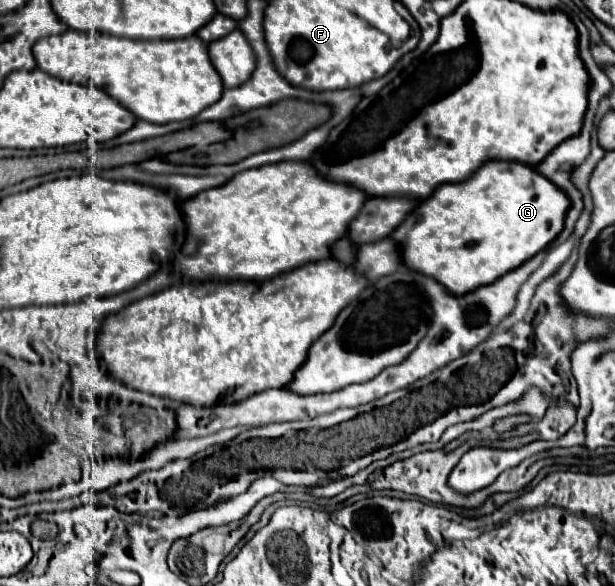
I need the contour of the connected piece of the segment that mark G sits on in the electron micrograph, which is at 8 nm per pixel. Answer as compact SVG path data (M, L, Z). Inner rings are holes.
M491 160L491 164L483 164L483 168L465 182L439 186L427 200L423 200L423 204L419 204L419 214L411 212L391 238L395 238L403 248L403 262L409 268L433 276L451 294L461 296L477 286L495 282L499 276L519 268L525 260L547 248L563 230L567 210L567 194L535 168L527 164L503 164L503 160Z

